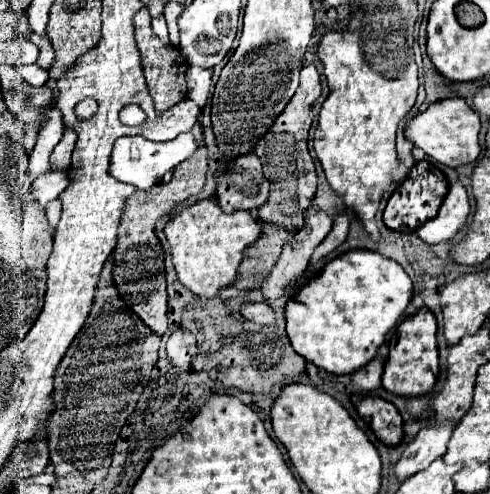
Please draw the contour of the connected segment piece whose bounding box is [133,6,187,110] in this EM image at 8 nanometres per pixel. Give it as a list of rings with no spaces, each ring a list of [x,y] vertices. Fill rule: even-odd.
[[[145,6],[133,16],[133,24],[135,24],[135,40],[137,40],[139,54],[141,54],[141,64],[143,64],[149,94],[151,94],[157,110],[167,110],[187,96],[187,88],[185,88],[187,62],[183,60],[179,48],[175,48],[173,44],[163,44],[157,38],[157,34],[151,28],[151,14]]]

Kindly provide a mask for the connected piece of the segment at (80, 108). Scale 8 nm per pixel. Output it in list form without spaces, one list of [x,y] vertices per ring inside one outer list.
[[[87,98],[84,101],[81,101],[75,107],[75,114],[77,118],[81,120],[87,120],[91,118],[97,111],[97,103],[91,98]]]

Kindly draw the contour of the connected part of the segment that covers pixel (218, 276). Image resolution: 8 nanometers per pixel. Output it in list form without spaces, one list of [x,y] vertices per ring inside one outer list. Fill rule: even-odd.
[[[207,198],[177,212],[165,224],[163,232],[171,246],[171,260],[179,282],[201,300],[207,300],[235,282],[243,250],[257,240],[261,226],[249,212],[239,210],[235,214],[225,214],[215,198]]]

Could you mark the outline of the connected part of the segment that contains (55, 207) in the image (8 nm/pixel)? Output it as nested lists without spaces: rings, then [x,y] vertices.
[[[59,198],[53,200],[51,204],[47,204],[45,210],[47,210],[47,218],[49,218],[51,228],[55,228],[57,222],[59,222],[59,216],[61,216],[61,200],[59,200]]]

